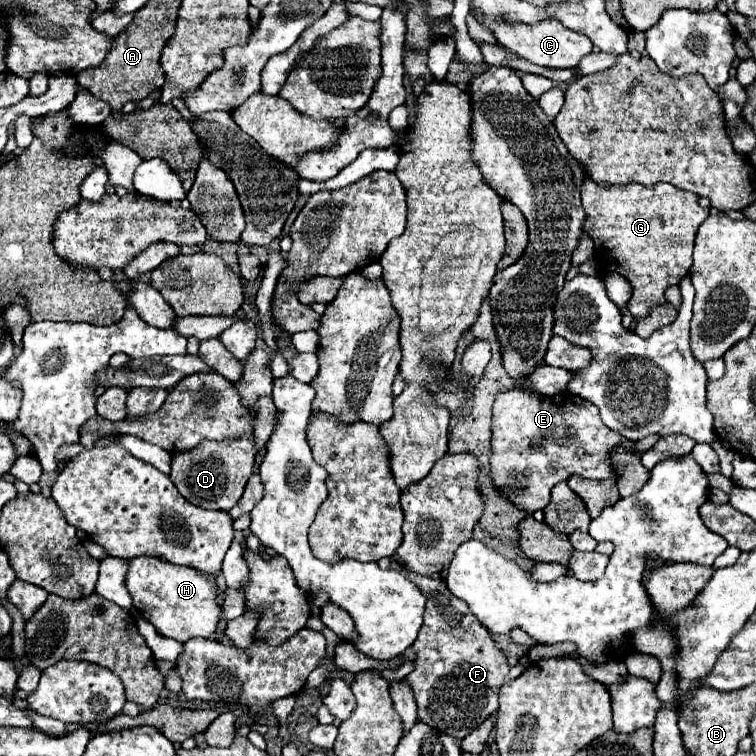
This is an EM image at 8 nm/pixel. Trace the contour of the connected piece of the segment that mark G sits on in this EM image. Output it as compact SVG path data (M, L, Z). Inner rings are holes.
M585 178L581 186L581 198L587 212L583 228L595 242L593 258L599 266L599 276L605 276L609 272L619 272L621 276L625 276L633 286L633 296L627 302L627 308L635 318L643 318L653 306L665 302L663 294L667 286L677 284L683 276L689 274L695 232L709 216L709 208L701 208L697 204L699 196L695 196L693 192L685 192L661 182L657 182L655 186L643 186L639 182L629 182L627 186L599 186L597 182Z

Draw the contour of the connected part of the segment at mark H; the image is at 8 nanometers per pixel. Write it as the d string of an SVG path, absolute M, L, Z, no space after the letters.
M133 558L129 560L129 572L125 584L133 596L133 606L163 634L179 642L187 642L195 636L211 638L219 624L221 606L217 602L217 588L199 570L189 566L177 566L159 558Z

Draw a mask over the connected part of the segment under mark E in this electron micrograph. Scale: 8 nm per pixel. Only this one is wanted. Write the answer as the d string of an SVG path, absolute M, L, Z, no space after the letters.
M521 388L499 392L493 404L491 424L491 480L501 496L509 498L525 512L543 510L549 504L551 488L573 474L593 480L615 478L609 462L609 446L623 444L637 448L641 454L657 442L657 436L647 436L637 444L623 438L619 432L609 430L599 410L571 392L557 394L555 398L541 398L523 392Z

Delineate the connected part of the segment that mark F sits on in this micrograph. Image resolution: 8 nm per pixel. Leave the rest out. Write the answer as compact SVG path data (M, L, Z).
M395 560L393 568L413 580L419 590L427 594L423 626L419 628L419 636L413 642L417 654L415 670L405 676L405 682L409 682L419 706L419 720L461 740L497 710L499 688L505 682L521 676L529 664L509 666L499 646L493 642L489 630L471 614L467 602L455 598L447 590L445 582L411 574L411 570Z

